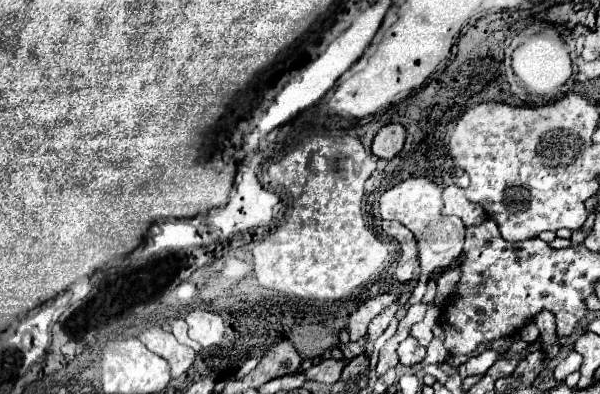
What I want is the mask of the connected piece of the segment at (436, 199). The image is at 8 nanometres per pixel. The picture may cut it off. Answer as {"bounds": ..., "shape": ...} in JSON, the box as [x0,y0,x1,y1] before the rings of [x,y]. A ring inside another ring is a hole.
{"bounds":[380,177,464,319],"shape":[[[412,177],[406,179],[392,189],[388,189],[380,197],[380,217],[382,219],[394,219],[400,221],[404,227],[408,227],[418,243],[420,251],[420,265],[422,265],[422,276],[419,278],[408,301],[401,306],[396,317],[402,319],[407,309],[420,303],[427,289],[427,281],[430,275],[438,269],[446,269],[450,265],[450,259],[456,259],[464,245],[464,225],[458,217],[444,217],[442,215],[442,187],[436,183],[424,179],[424,177]]]}

